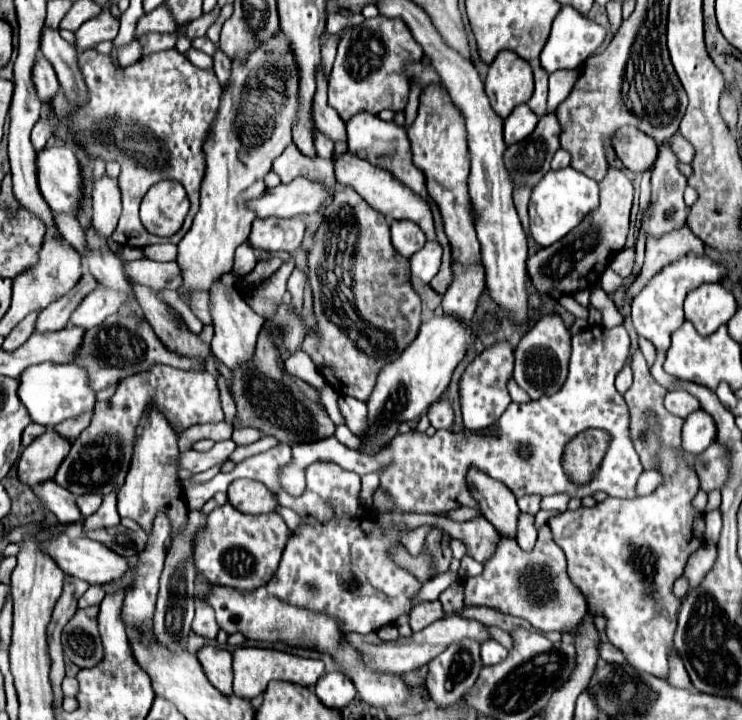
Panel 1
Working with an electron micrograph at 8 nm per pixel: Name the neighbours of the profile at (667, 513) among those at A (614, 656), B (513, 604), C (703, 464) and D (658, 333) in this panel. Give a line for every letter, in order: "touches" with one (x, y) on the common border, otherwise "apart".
A: touches (619, 651)
B: touches (567, 566)
C: touches (697, 478)
D: apart

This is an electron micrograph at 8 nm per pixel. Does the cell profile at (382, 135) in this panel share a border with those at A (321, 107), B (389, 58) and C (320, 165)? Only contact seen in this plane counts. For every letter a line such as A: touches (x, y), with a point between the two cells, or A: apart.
A: touches (345, 131)
B: touches (361, 111)
C: apart

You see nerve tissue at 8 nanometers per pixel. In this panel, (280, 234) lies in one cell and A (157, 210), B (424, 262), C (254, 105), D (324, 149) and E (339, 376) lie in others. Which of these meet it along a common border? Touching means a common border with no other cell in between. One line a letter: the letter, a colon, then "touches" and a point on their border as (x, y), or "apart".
A: apart
B: apart
C: touches (250, 230)
D: apart
E: touches (307, 263)

